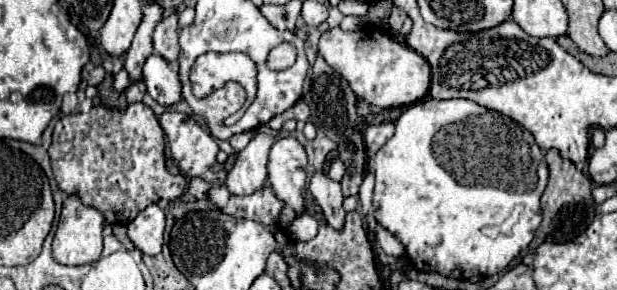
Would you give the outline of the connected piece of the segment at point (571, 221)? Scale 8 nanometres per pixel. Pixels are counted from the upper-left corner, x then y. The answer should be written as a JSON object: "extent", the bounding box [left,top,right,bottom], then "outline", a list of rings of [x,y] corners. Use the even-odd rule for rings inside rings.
{"extent":[531,150,595,252],"outline":[[[549,150],[547,152],[547,164],[549,164],[549,184],[547,184],[543,196],[541,196],[543,222],[537,228],[535,240],[531,244],[531,252],[533,252],[535,246],[539,246],[541,242],[547,242],[547,240],[551,240],[551,242],[575,240],[575,236],[583,234],[587,230],[587,224],[591,224],[591,220],[595,218],[595,202],[591,200],[588,159],[583,172],[579,172],[571,162],[563,160],[557,150]]]}

